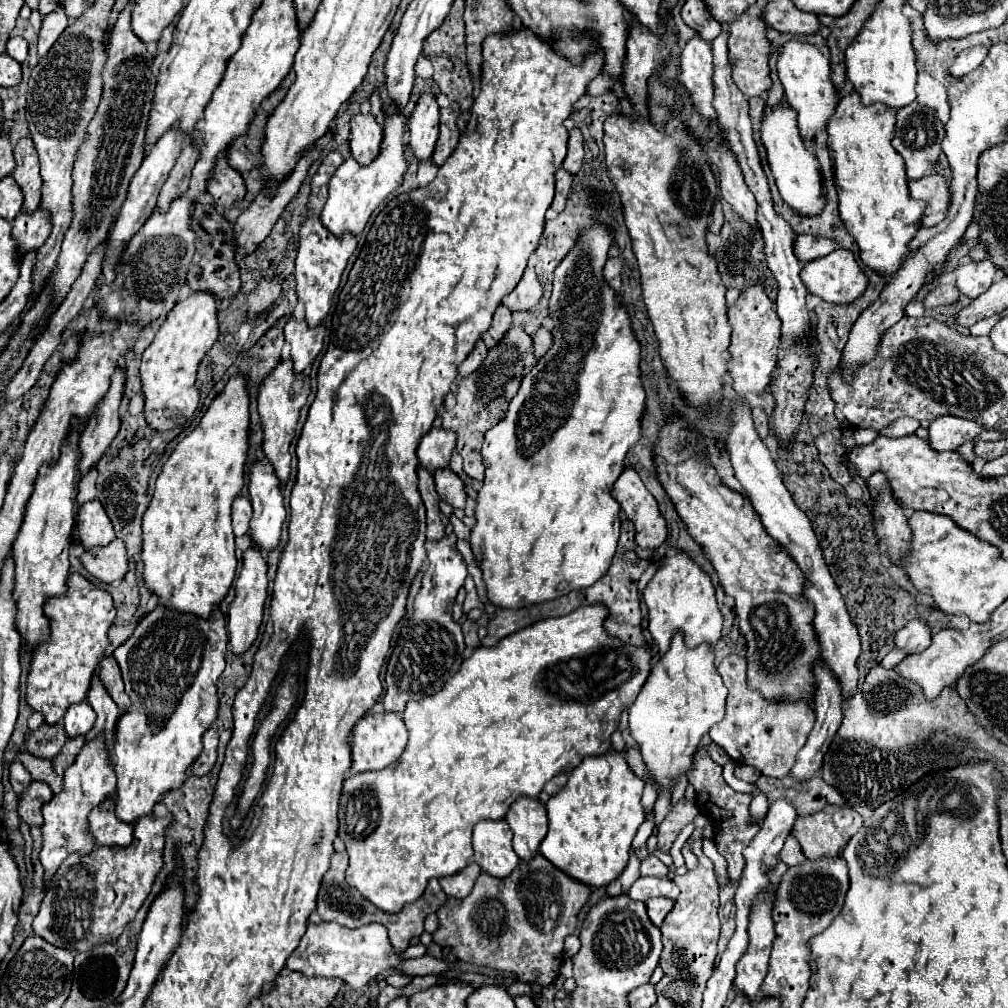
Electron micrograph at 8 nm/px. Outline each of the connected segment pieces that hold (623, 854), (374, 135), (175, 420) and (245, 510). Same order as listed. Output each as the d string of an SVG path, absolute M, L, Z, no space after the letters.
M610 749L604 755L584 757L582 763L570 773L568 783L562 787L562 791L552 795L546 803L550 829L540 845L540 853L546 859L550 859L558 869L566 871L568 875L572 875L574 879L586 885L594 885L594 887L608 885L624 871L628 863L632 839L636 835L636 829L644 821L644 809L640 805L642 789L644 789L644 781L634 775L622 751Z
M356 115L352 117L352 133L350 133L350 149L352 157L360 165L370 165L378 153L382 143L382 127L376 123L372 115Z
M194 291L178 303L162 323L152 345L144 351L140 377L144 387L144 413L150 427L158 431L182 425L198 407L196 369L218 337L218 299L210 291Z
M236 497L232 503L232 527L234 527L234 535L246 535L250 529L250 515L252 515L252 507L250 507L250 499L248 497Z

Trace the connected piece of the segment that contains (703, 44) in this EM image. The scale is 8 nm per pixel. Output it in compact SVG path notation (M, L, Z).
M692 37L682 49L680 81L690 91L700 115L714 119L712 107L712 43L700 37Z

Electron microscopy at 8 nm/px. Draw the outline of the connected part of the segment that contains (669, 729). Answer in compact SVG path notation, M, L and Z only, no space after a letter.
M682 639L670 643L670 651L658 659L650 671L642 691L630 707L630 735L638 743L646 771L652 775L656 791L674 791L680 775L694 769L694 753L702 737L716 721L724 719L726 687L714 667L714 651L710 647L696 647L694 651L682 647Z

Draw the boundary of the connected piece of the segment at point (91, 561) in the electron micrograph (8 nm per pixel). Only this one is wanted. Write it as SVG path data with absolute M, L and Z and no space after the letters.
M114 539L106 547L86 551L80 561L102 583L120 581L128 571L128 555L122 539Z

